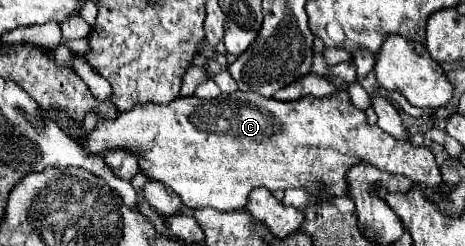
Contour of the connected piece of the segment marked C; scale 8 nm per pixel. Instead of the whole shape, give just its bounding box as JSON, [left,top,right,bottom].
[45,91,443,211]

